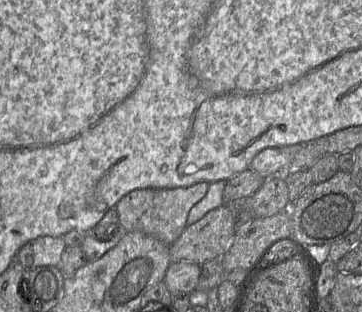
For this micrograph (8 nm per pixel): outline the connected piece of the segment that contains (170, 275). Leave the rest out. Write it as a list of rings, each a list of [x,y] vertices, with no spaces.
[[[192,261],[171,263],[163,282],[171,294],[190,294],[199,283],[201,265]]]

